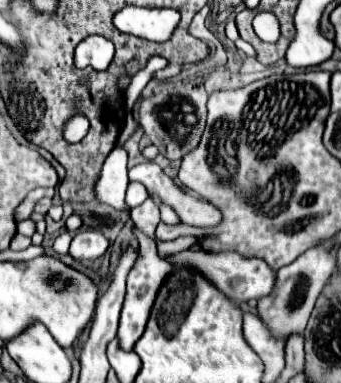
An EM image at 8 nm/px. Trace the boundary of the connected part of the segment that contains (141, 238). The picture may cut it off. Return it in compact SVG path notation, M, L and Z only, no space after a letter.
M133 226L132 231L137 239L140 253L139 259L137 259L133 271L129 273L129 279L127 279L127 295L125 295L121 321L119 321L117 339L119 339L119 347L123 351L133 351L133 345L143 335L145 323L149 319L149 307L153 305L153 295L157 295L157 287L161 287L161 279L165 279L165 271L169 271L169 263L157 255L155 240L143 234L135 226Z

